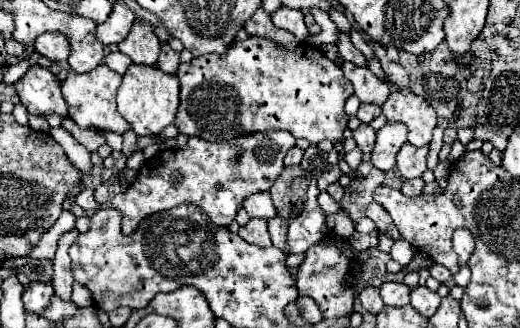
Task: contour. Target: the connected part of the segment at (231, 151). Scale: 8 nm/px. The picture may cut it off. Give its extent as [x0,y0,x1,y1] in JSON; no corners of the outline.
[112,130,296,234]

